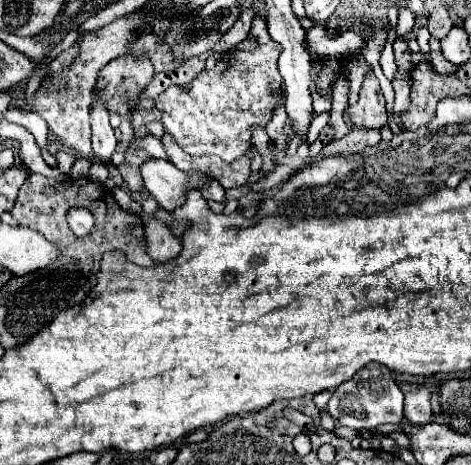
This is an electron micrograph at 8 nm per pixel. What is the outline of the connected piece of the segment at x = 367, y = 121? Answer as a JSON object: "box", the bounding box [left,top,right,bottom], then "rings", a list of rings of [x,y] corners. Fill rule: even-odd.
{"box":[346,73,388,129],"rings":[[[370,73],[366,75],[358,103],[354,107],[348,107],[346,113],[354,127],[382,129],[386,125],[386,121],[388,121],[386,101],[382,97],[378,79],[374,75],[370,75]]]}

